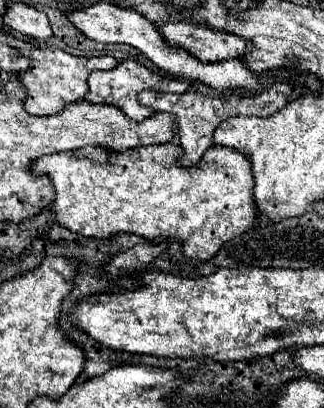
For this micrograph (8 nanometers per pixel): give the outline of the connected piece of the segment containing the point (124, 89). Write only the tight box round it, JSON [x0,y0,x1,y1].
[86,59,190,121]

